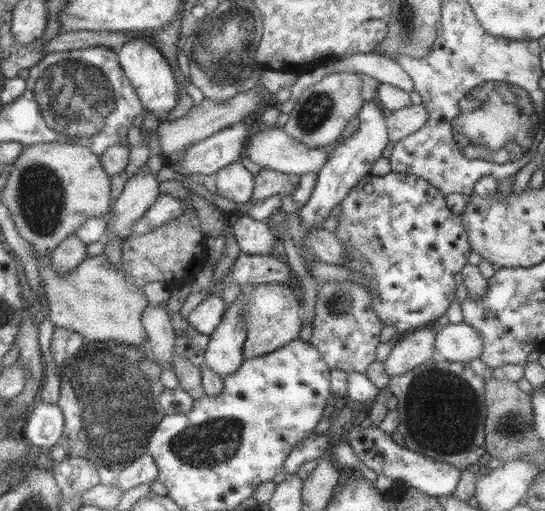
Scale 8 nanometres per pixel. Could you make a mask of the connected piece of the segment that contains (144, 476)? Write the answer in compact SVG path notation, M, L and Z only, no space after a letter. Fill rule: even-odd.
M146 451L134 462L131 462L131 464L121 470L112 484L121 489L122 492L125 492L138 484L151 483L157 478L157 467L152 460L151 454Z

